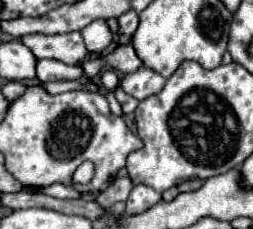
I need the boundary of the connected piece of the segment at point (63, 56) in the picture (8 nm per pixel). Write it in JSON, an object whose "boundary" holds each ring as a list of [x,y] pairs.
{"boundary":[[[78,31],[64,35],[24,35],[20,41],[32,51],[36,59],[56,59],[66,65],[78,65],[88,55],[82,35]]]}

